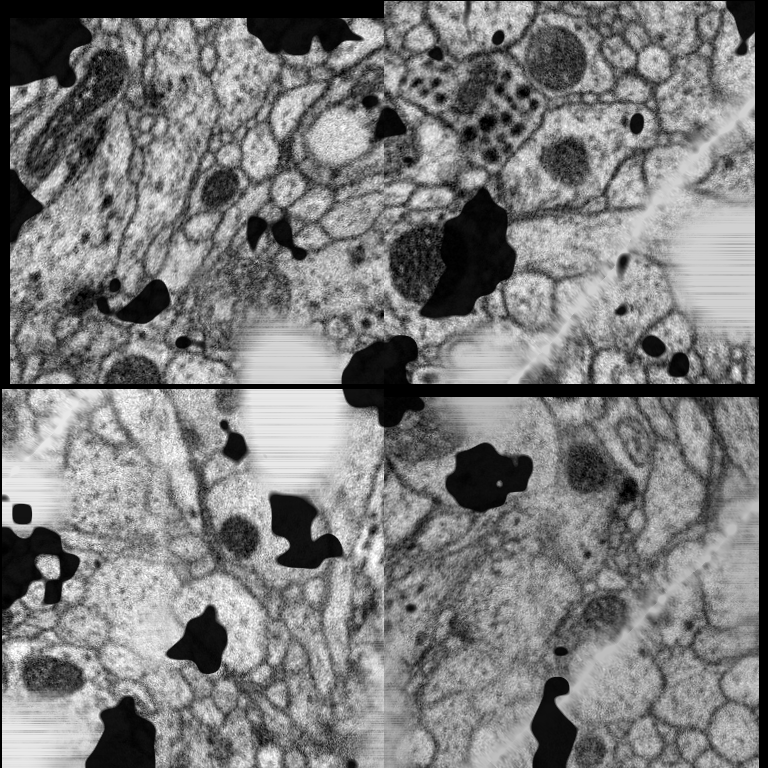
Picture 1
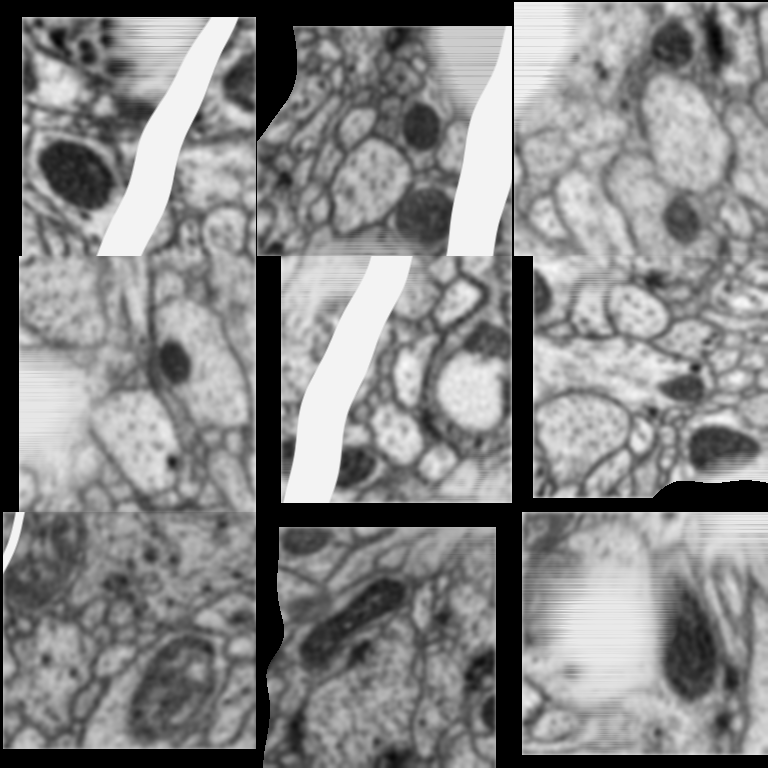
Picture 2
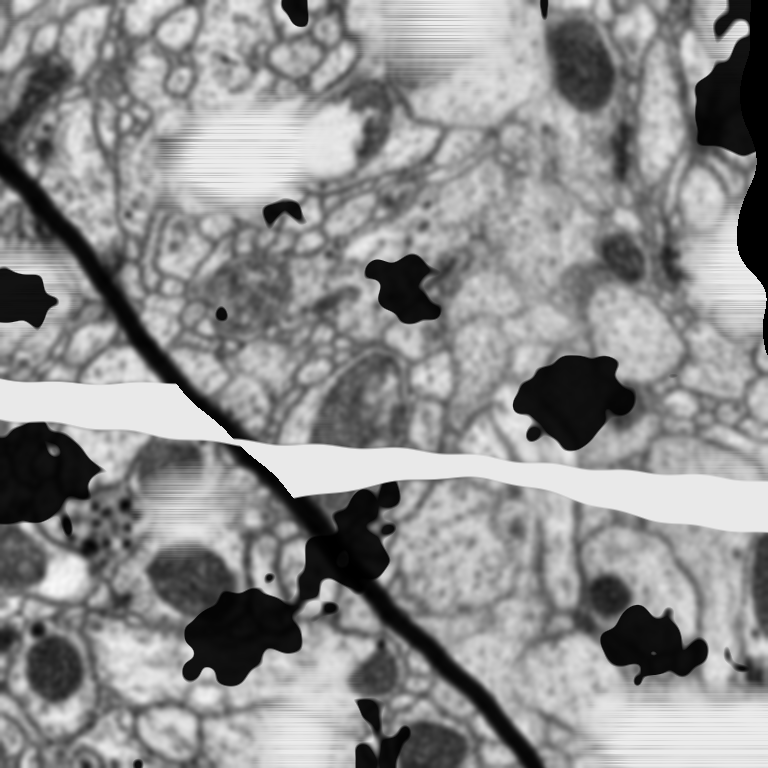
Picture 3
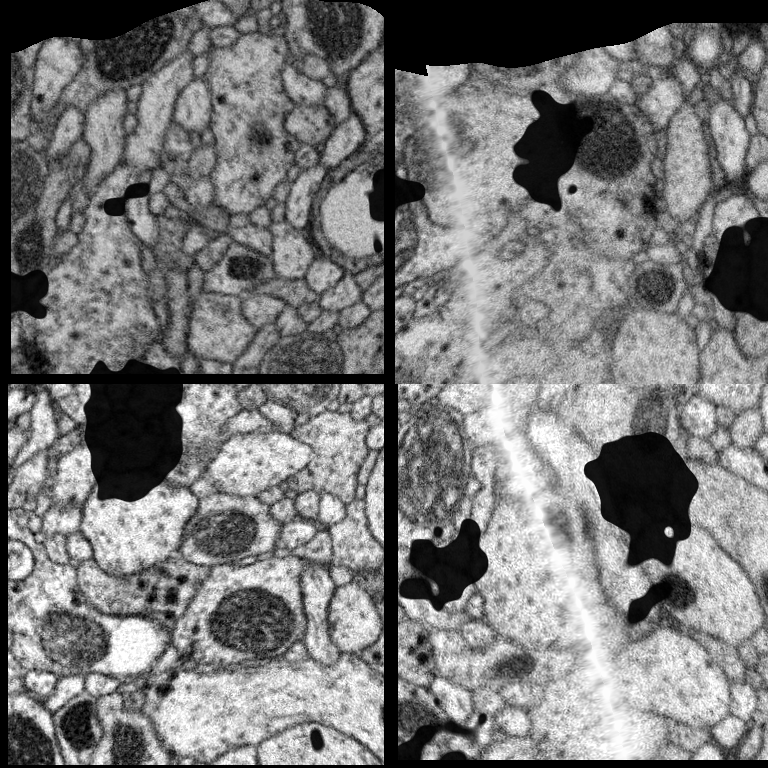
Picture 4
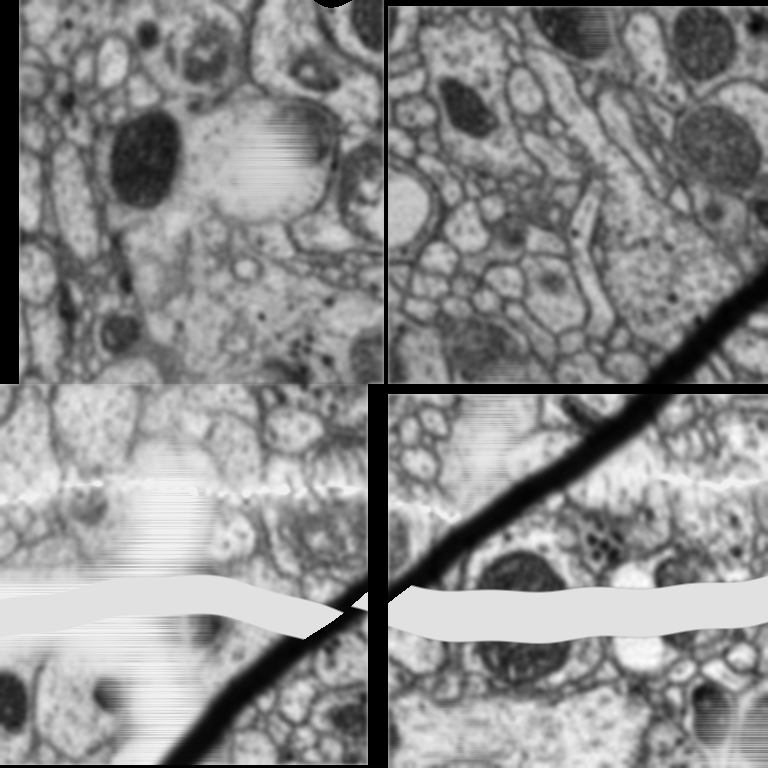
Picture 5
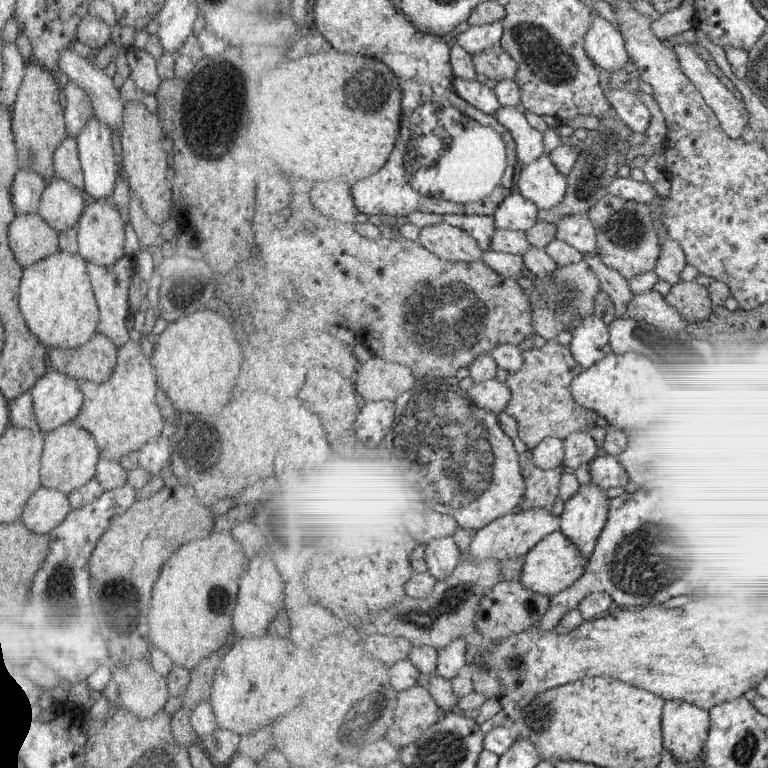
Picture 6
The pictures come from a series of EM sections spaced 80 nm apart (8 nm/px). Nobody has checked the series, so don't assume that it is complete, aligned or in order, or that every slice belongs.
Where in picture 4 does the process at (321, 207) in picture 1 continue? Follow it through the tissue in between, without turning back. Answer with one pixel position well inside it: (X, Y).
(346, 294)

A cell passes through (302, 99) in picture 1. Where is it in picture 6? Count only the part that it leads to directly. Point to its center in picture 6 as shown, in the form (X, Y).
(528, 143)

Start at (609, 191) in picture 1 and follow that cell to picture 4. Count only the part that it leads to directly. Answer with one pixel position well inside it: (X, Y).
(318, 587)

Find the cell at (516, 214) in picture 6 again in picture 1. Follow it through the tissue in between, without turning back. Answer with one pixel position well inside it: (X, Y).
(287, 189)

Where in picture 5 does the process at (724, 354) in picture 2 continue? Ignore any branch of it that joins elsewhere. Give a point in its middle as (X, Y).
(293, 704)

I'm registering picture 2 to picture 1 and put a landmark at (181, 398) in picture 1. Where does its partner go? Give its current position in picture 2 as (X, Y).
(629, 207)

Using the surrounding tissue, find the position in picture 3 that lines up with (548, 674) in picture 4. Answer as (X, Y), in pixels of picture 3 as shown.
(448, 643)

